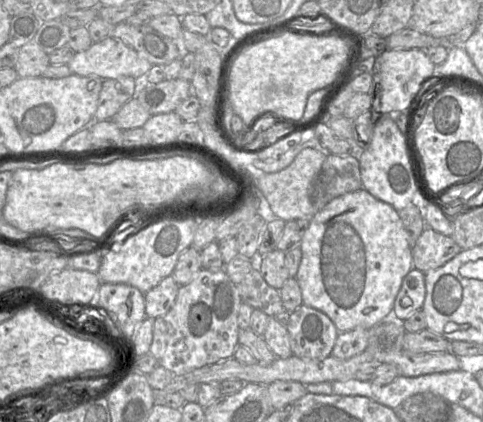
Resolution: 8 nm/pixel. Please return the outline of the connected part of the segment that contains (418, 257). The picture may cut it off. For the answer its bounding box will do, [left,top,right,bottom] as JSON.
[412,226,461,273]

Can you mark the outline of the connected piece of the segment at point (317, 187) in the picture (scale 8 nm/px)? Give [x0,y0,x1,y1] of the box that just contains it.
[313,154,362,213]

